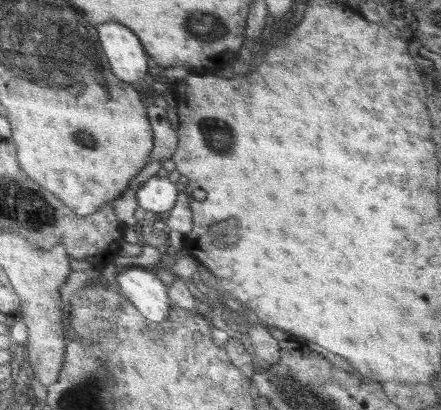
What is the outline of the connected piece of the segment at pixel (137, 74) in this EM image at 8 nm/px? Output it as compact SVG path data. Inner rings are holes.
M110 22L98 26L102 48L110 60L114 76L120 80L140 80L148 72L146 52L130 28Z

